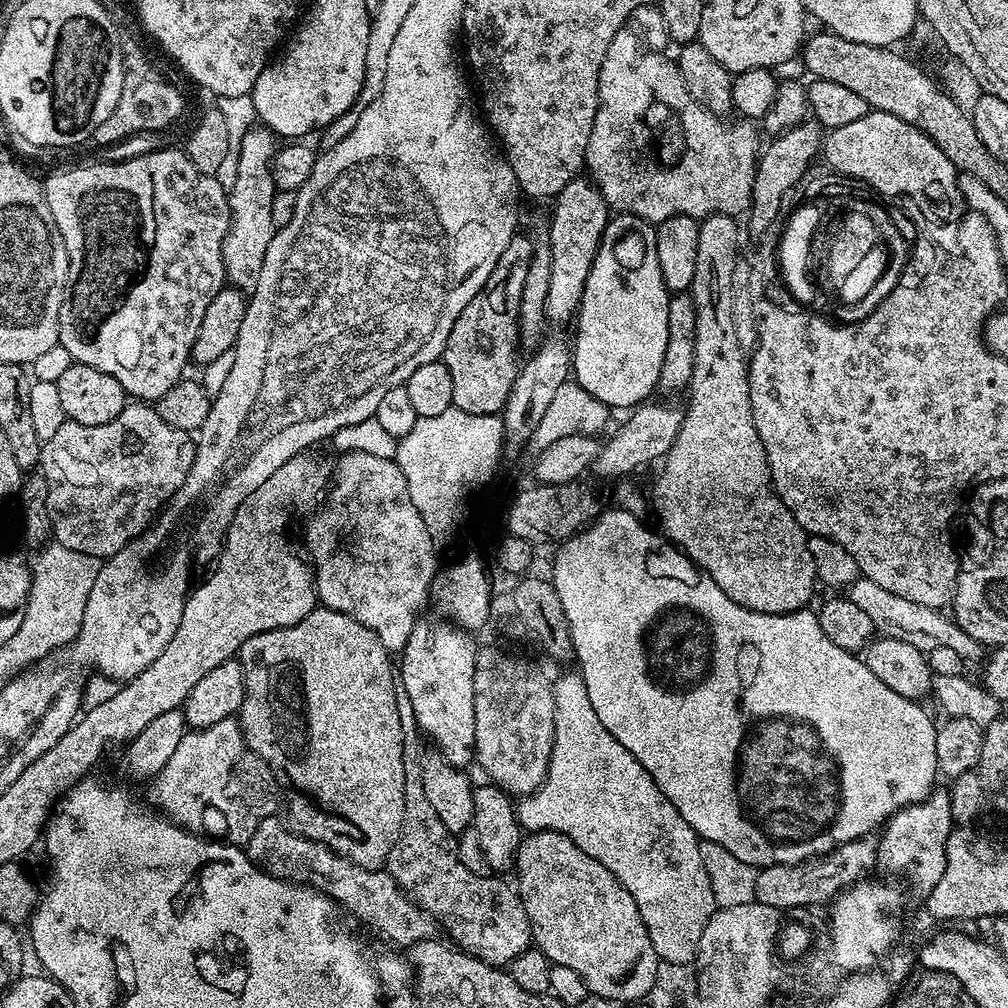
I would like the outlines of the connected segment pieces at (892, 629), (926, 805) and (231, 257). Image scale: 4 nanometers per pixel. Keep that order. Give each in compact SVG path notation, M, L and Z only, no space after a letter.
M863 578L853 582L852 587L847 589L846 598L870 617L870 622L874 622L880 636L889 636L898 642L906 642L925 654L940 646L944 649L953 649L960 659L969 665L970 663L979 665L985 659L985 645L970 638L970 634L966 634L962 626L958 626L947 611L937 610L930 606L918 606L918 602L898 598L898 594L890 594L890 590L878 586L878 582L870 582Z
M933 791L927 800L907 804L888 817L876 848L876 864L896 876L905 876L921 894L927 894L942 878L947 840L953 829L951 795L947 791Z
M249 127L244 133L236 181L232 188L227 189L232 221L222 246L227 283L245 294L255 292L258 286L262 262L266 262L266 250L270 250L272 233L276 231L274 222L270 222L270 202L274 202L278 191L272 177L272 160L278 151L278 140L268 128L255 127Z

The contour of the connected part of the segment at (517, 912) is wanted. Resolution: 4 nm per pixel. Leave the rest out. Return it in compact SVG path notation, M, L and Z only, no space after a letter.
M398 678L394 682L394 694L398 702L398 722L402 722L402 766L404 767L404 817L402 830L394 842L394 850L390 850L386 870L394 878L394 882L408 895L416 907L431 914L441 929L448 931L447 939L461 952L476 956L482 962L497 966L511 965L518 954L522 954L532 944L532 931L526 918L526 910L522 906L517 889L496 874L474 874L474 870L466 870L462 866L460 856L456 853L457 837L446 826L442 826L442 818L434 811L434 806L426 798L426 790L422 787L422 751L421 733L416 727L414 706L410 706L410 694L406 694L406 682Z

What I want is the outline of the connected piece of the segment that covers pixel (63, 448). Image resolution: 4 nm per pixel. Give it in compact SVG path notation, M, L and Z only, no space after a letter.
M144 402L129 403L120 411L118 418L114 418L110 422L102 422L102 426L82 426L78 422L65 419L63 426L54 434L54 438L43 441L38 465L39 471L44 471L41 472L42 479L48 487L48 513L52 523L51 535L54 537L55 543L62 548L78 550L82 554L90 554L97 558L107 558L121 552L131 540L137 540L143 534L145 528L153 523L154 517L160 509L172 499L173 494L182 486L182 482L186 482L192 469L192 463L196 458L196 446L197 441L194 439L193 433L174 430L174 426L162 422L155 407Z

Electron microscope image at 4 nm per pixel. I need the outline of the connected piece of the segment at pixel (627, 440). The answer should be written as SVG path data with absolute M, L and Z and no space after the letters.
M645 402L633 407L627 413L628 421L608 441L605 439L601 443L598 458L594 458L590 467L591 475L601 476L606 480L614 476L624 476L642 464L650 463L651 460L663 461L670 446L674 446L674 438L678 438L678 430L684 421L684 408L675 408L672 402L652 403Z

